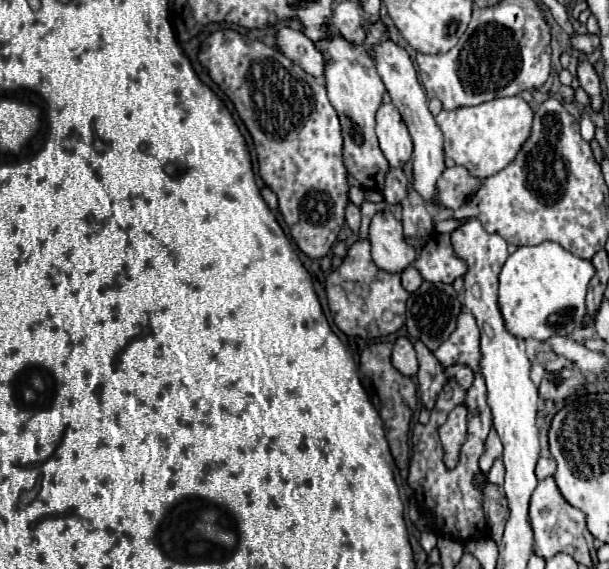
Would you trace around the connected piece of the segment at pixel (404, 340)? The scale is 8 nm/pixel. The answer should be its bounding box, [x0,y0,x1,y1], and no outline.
[392,337,418,377]

